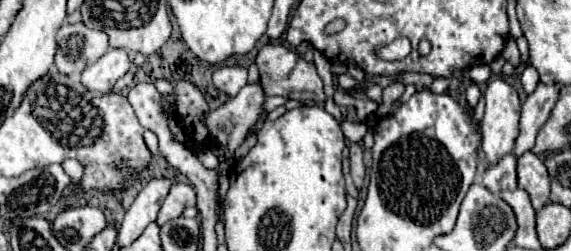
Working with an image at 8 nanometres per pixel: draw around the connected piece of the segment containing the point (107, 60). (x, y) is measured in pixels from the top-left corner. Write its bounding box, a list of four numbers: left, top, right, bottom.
[82,48,130,94]

